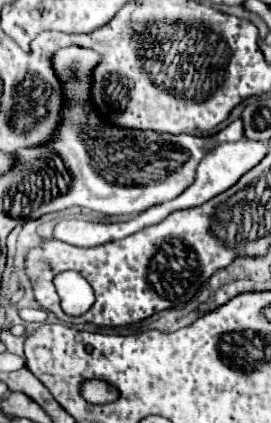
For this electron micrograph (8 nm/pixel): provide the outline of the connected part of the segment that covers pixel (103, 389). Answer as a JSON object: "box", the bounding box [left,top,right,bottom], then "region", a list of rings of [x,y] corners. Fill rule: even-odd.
{"box":[81,381,119,403],"region":[[[85,381],[81,393],[91,403],[109,403],[109,401],[115,401],[119,395],[117,389],[113,389],[105,381]]]}

